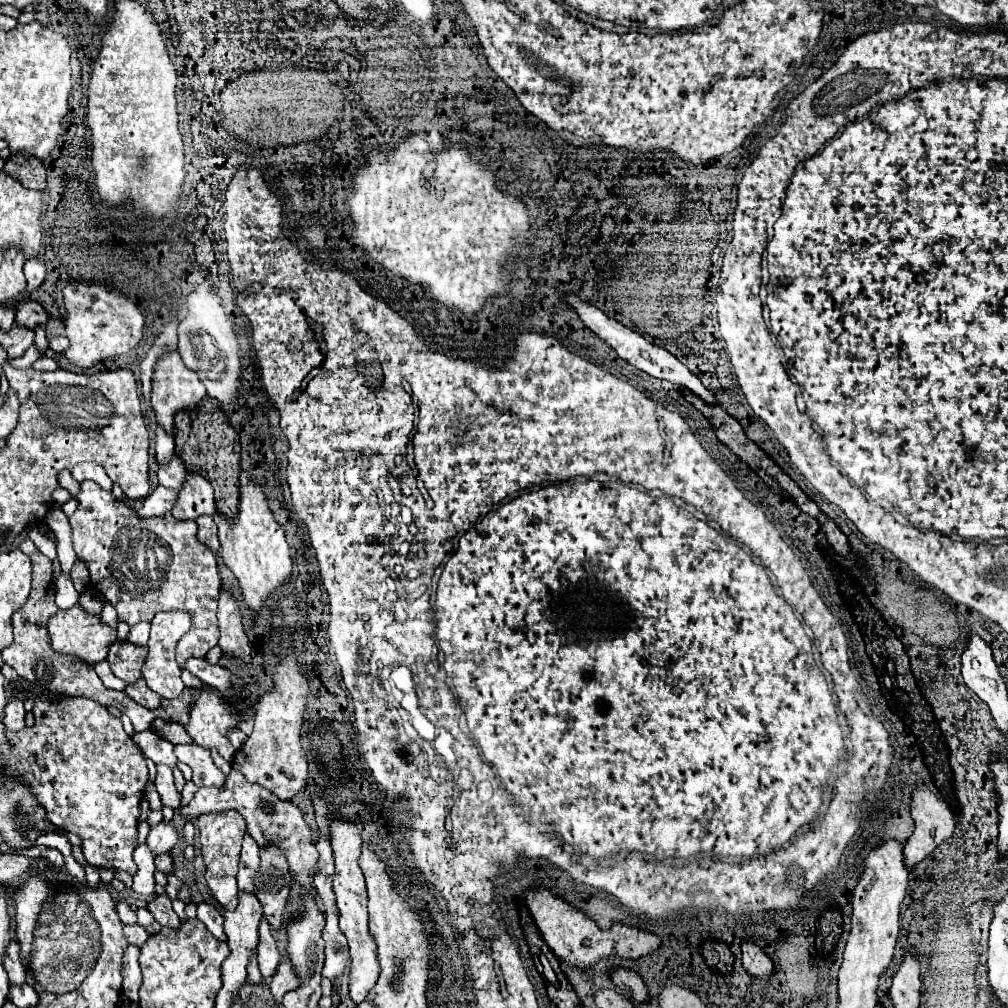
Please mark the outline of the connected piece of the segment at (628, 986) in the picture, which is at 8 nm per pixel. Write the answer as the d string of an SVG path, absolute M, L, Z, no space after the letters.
M618 968L618 970L612 970L610 972L610 978L612 982L622 990L626 992L632 1000L640 1002L640 1004L646 1004L650 1002L650 996L648 996L648 986L646 982L632 970L626 970L626 968Z

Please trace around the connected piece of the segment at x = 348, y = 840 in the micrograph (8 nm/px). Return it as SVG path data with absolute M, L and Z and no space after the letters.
M340 818L332 820L330 824L332 830L332 850L334 850L334 860L336 860L336 874L334 874L334 894L336 894L336 904L340 910L340 930L348 940L350 948L350 998L360 1004L366 998L366 992L376 984L380 968L378 968L378 956L376 956L376 944L374 938L368 932L368 896L366 896L366 882L360 870L360 850L362 850L362 840L360 840L360 830L344 822Z

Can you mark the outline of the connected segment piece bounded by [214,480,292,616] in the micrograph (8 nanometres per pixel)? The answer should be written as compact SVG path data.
M254 480L240 488L240 506L236 520L224 520L216 512L214 522L218 526L218 538L222 544L222 560L240 582L244 604L252 610L252 614L258 616L264 602L292 576L292 556L290 546L284 538L284 530L274 520L266 496Z

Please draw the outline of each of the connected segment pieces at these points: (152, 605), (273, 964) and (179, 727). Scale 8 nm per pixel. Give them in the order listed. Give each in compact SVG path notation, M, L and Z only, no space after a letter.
M82 484L82 492L76 500L80 506L70 516L74 550L90 570L92 586L116 608L118 620L134 626L138 622L150 622L158 610L186 610L191 614L192 625L176 645L176 660L184 666L188 658L204 658L206 652L218 644L216 608L220 596L220 576L216 556L196 540L196 522L176 522L170 512L162 518L138 518L132 508L116 500L112 492L98 488L98 484Z
M262 918L262 922L260 922L260 944L258 944L258 966L260 966L264 980L272 978L278 964L280 964L280 952L276 948L276 940L270 934L268 920Z
M156 718L152 722L152 728L156 728L166 740L170 740L172 744L186 744L186 742L192 742L184 724L180 722L168 722L168 720L162 720L162 718Z

